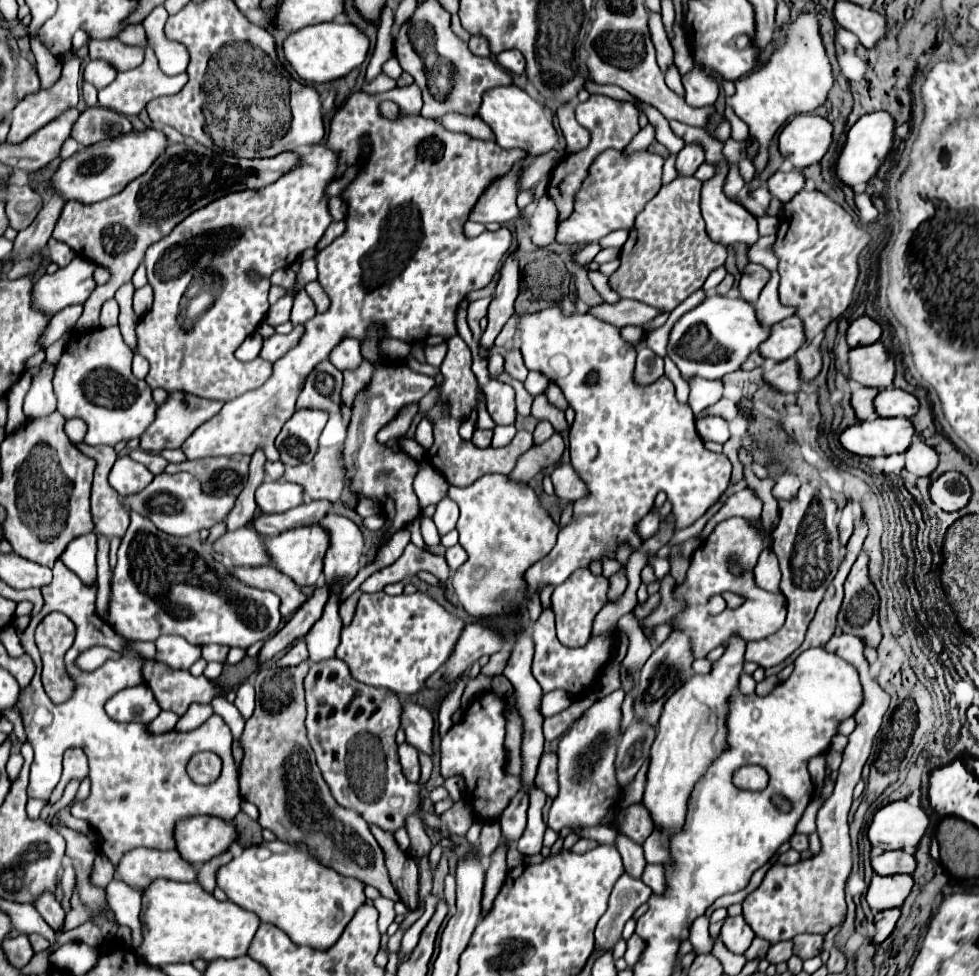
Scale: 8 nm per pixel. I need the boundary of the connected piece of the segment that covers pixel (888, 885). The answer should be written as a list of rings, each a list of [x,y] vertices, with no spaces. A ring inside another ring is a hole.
[[[874,875],[866,893],[866,901],[872,911],[900,907],[908,897],[912,885],[914,881],[910,875],[890,875],[890,877]]]

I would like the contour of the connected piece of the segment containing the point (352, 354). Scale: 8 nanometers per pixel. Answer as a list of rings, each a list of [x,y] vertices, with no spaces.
[[[342,339],[334,351],[330,351],[328,361],[338,367],[340,371],[344,369],[356,369],[362,363],[360,355],[360,341],[358,339]]]

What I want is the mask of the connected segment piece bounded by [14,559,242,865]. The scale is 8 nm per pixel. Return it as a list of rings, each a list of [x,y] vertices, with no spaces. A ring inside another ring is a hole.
[[[60,559],[52,571],[52,583],[42,587],[44,609],[32,617],[28,629],[20,635],[24,653],[30,655],[36,663],[36,675],[32,683],[20,691],[20,699],[14,705],[22,715],[28,741],[34,747],[28,797],[48,801],[52,789],[60,779],[64,749],[84,749],[90,763],[92,789],[88,799],[72,809],[72,815],[88,821],[92,829],[100,831],[100,853],[104,853],[114,865],[118,865],[120,857],[126,851],[136,847],[152,847],[162,851],[174,849],[174,825],[178,819],[190,815],[214,815],[224,821],[232,821],[240,811],[242,797],[238,795],[238,769],[232,757],[232,733],[224,719],[214,713],[210,719],[206,719],[206,723],[202,723],[202,727],[194,731],[168,731],[164,735],[146,733],[146,727],[142,723],[118,723],[110,719],[104,711],[104,703],[118,691],[142,683],[142,655],[130,649],[130,641],[118,635],[110,625],[106,625],[104,619],[96,615],[96,585],[86,587]],[[50,611],[66,613],[76,625],[76,641],[64,655],[66,673],[74,681],[74,695],[66,703],[58,705],[52,703],[42,689],[42,660],[34,643],[34,629]],[[94,645],[110,647],[122,657],[116,661],[108,659],[96,671],[84,673],[74,665],[74,661],[82,651]],[[198,751],[214,751],[224,763],[222,775],[212,785],[196,785],[192,779],[188,779],[186,763]]]

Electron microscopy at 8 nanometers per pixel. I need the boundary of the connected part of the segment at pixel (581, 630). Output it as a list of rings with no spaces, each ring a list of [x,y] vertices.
[[[578,569],[566,583],[558,585],[552,593],[552,607],[556,613],[556,629],[558,639],[566,647],[582,647],[590,639],[592,623],[596,613],[606,605],[606,593],[608,593],[609,580],[604,576],[593,575],[589,569]]]

